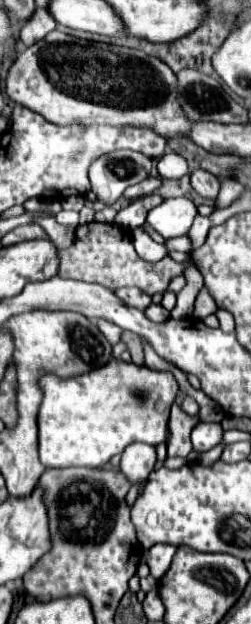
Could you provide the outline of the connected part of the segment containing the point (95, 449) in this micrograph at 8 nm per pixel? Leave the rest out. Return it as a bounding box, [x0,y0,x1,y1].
[38,360,178,468]

